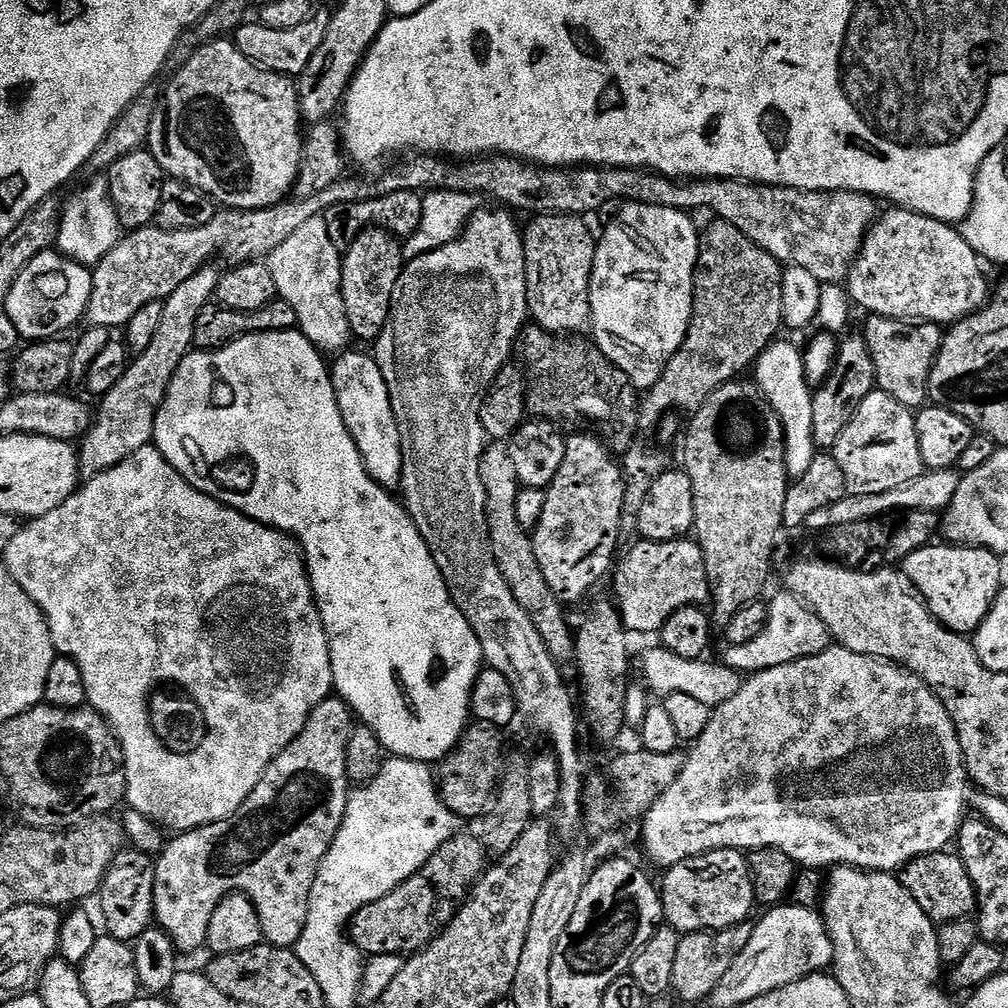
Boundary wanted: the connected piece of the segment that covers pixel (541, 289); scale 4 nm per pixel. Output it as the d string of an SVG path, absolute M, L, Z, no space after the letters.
M536 216L529 228L523 229L526 254L526 294L528 314L535 327L557 334L584 334L592 323L590 310L590 278L596 257L597 237L579 216Z

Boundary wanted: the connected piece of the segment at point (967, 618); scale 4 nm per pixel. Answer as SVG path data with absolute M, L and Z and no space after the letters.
M933 542L907 556L902 562L902 570L935 620L945 624L951 632L972 634L1000 593L1000 564L1001 557L985 548L962 548L947 542Z

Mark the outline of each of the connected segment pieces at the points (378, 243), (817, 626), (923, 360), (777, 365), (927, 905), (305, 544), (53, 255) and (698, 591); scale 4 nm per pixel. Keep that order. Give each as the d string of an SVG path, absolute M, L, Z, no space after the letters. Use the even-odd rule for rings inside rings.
M367 228L343 253L342 302L350 330L357 341L374 342L390 318L394 286L404 272L404 250L401 241L380 228Z
M780 590L772 601L767 601L766 607L768 617L762 630L758 630L758 634L750 638L750 642L742 642L742 646L728 644L722 656L723 664L741 674L751 674L774 670L774 666L786 666L790 662L822 654L830 647L828 628L792 592Z
M869 315L862 335L868 343L870 358L876 371L876 388L890 394L894 402L913 410L929 403L928 379L944 341L945 329L939 324L895 320L885 316Z
M777 338L768 345L754 365L754 383L766 402L778 414L780 425L785 434L784 461L787 464L789 479L796 479L806 474L807 467L818 451L813 442L814 406L812 405L813 385L808 383L804 369L804 353L801 345L791 344L788 340Z
M955 851L931 852L905 864L898 873L900 885L922 906L922 910L937 926L969 919L977 911L976 887Z
M298 330L263 332L244 336L224 348L189 352L176 371L174 390L166 394L158 410L152 435L154 446L164 455L166 462L170 462L170 466L174 466L174 470L178 470L178 474L182 474L182 478L190 482L190 486L202 490L202 494L295 539L304 553L304 565L308 567L312 593L328 635L335 695L345 700L355 719L375 734L385 753L402 760L439 762L456 747L456 743L469 727L471 692L484 664L482 646L478 642L478 634L474 634L470 622L466 622L462 610L458 610L458 606L450 598L450 590L442 578L442 570L438 570L438 562L434 562L434 554L430 554L430 546L426 546L407 507L397 497L396 501L392 497L395 495L389 489L370 478L362 462L362 454L358 454L358 446L354 446L354 438L350 438L346 422L342 422L332 385L332 373L323 359L325 357L320 349L314 347Z
M49 250L38 254L22 274L18 274L18 282L14 282L14 290L10 290L10 298L6 302L3 311L18 326L18 334L21 341L35 342L38 340L51 340L65 335L67 328L72 328L76 323L84 320L84 312L90 302L90 290L92 289L92 272L69 256L64 256L58 250Z
M637 539L637 544L619 557L614 568L616 576L616 607L624 619L629 633L659 633L667 619L683 608L694 608L709 603L710 593L706 578L706 562L695 539L646 540Z

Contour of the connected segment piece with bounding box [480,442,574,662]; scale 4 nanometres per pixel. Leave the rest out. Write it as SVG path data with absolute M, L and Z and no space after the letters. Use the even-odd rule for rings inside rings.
M492 442L480 456L480 473L482 474L482 490L486 490L486 514L488 515L488 541L494 554L494 562L498 562L498 570L502 570L502 578L506 578L506 586L510 586L510 594L514 594L514 602L526 610L534 630L542 636L545 648L557 662L571 661L574 656L574 628L568 625L565 605L561 604L554 590L550 590L542 566L538 566L538 558L534 558L532 537L518 522L518 514L514 511L514 502L518 502L518 494L522 487L518 474L514 470L514 461L510 458L507 443Z

